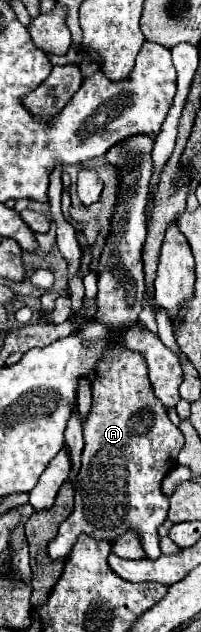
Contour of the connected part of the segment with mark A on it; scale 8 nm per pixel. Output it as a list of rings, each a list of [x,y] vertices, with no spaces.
[[[117,344],[105,350],[105,360],[97,366],[97,378],[93,382],[93,408],[83,424],[83,436],[85,448],[81,470],[75,482],[75,508],[59,526],[57,538],[49,544],[49,556],[53,560],[67,558],[79,534],[115,540],[123,532],[135,530],[141,536],[147,558],[155,560],[161,554],[157,528],[163,524],[169,510],[169,500],[161,494],[161,480],[167,476],[167,472],[171,472],[171,468],[177,466],[177,456],[183,448],[183,434],[177,426],[173,426],[163,404],[155,398],[147,378],[147,364],[139,352],[123,350]]]

